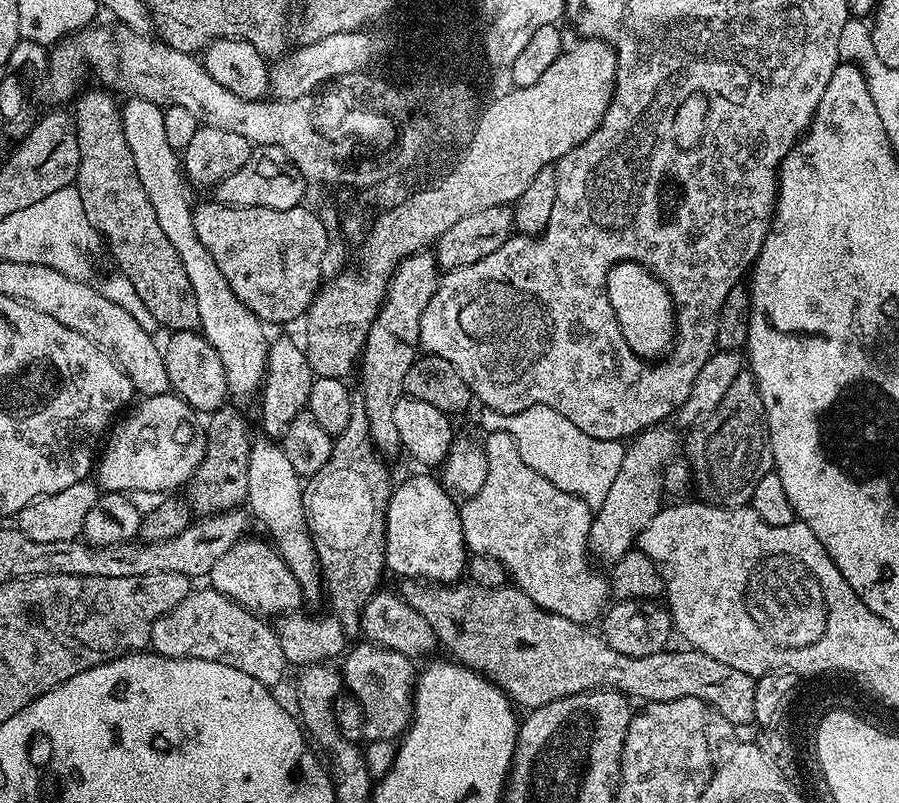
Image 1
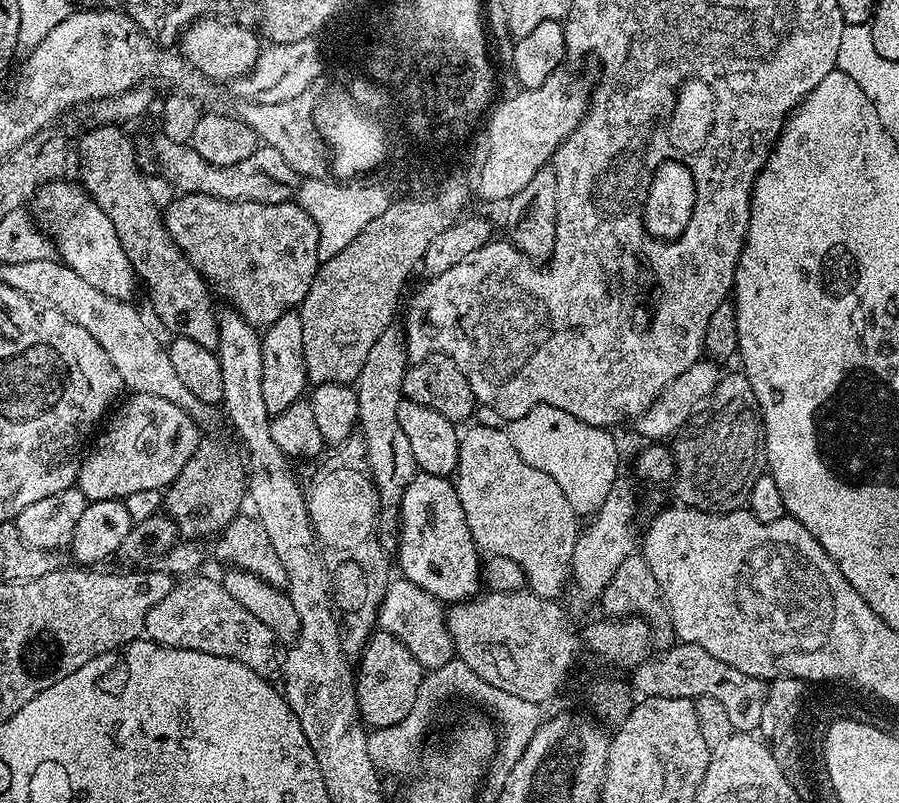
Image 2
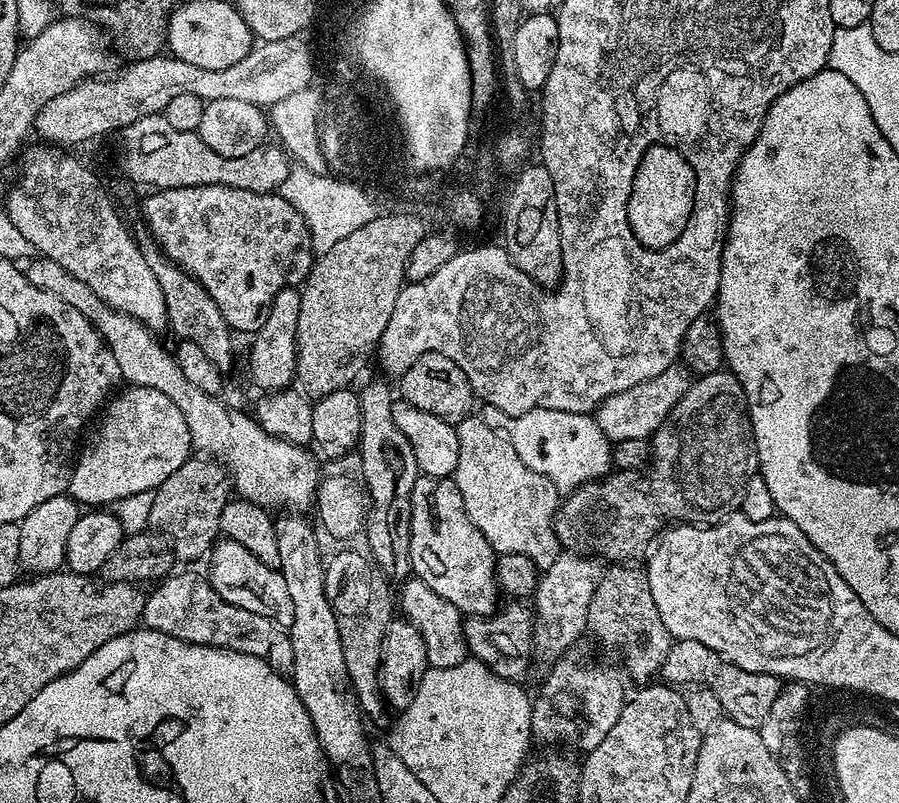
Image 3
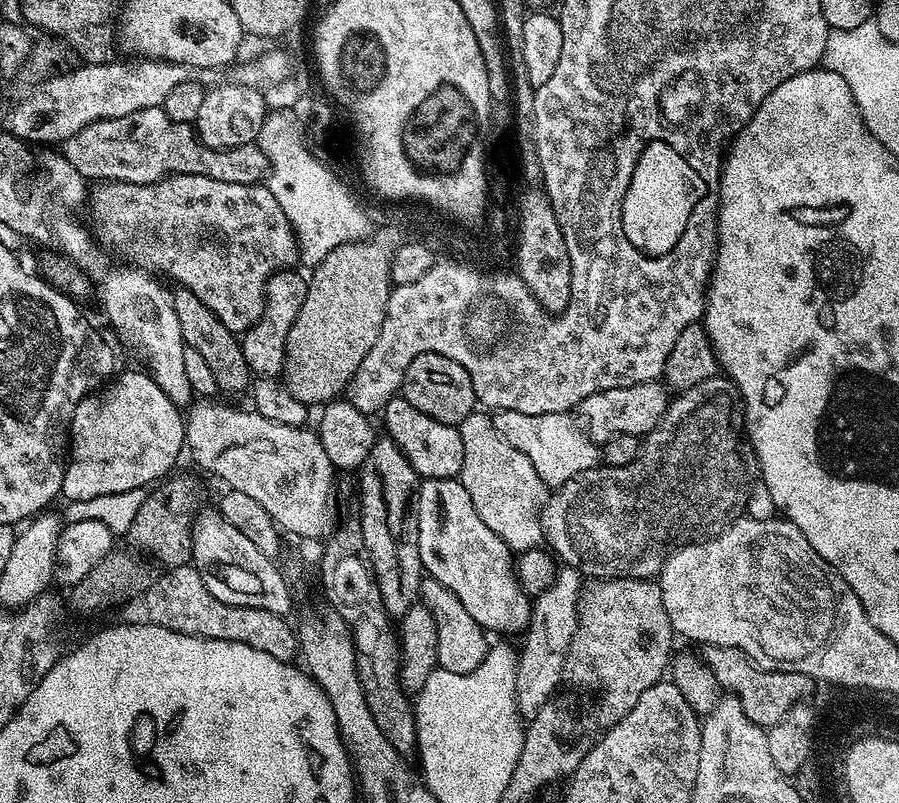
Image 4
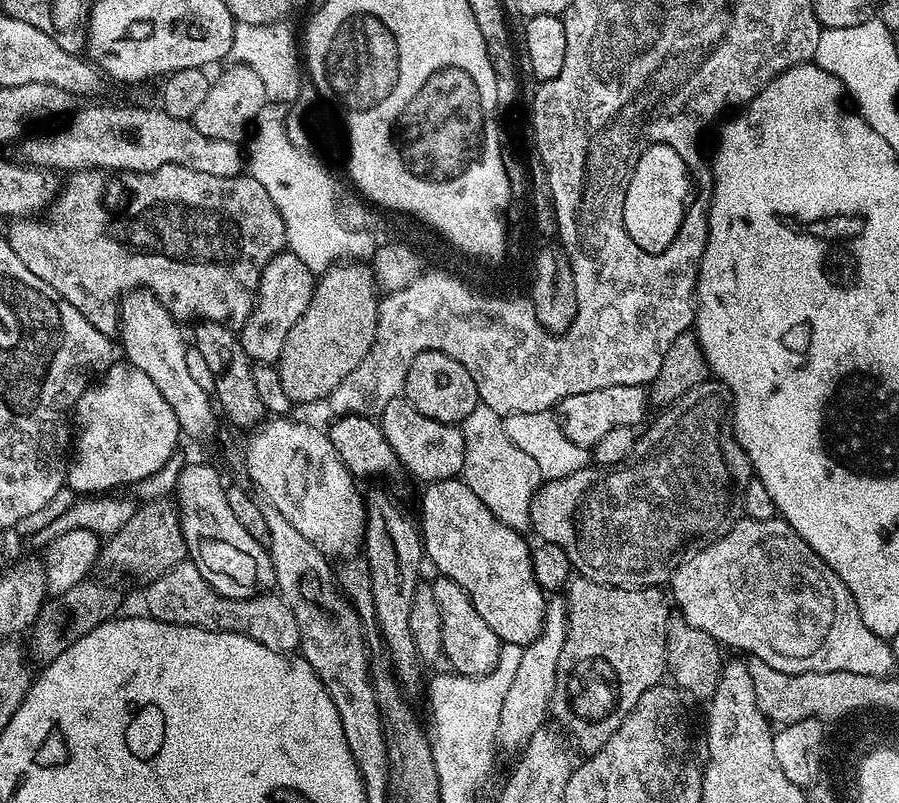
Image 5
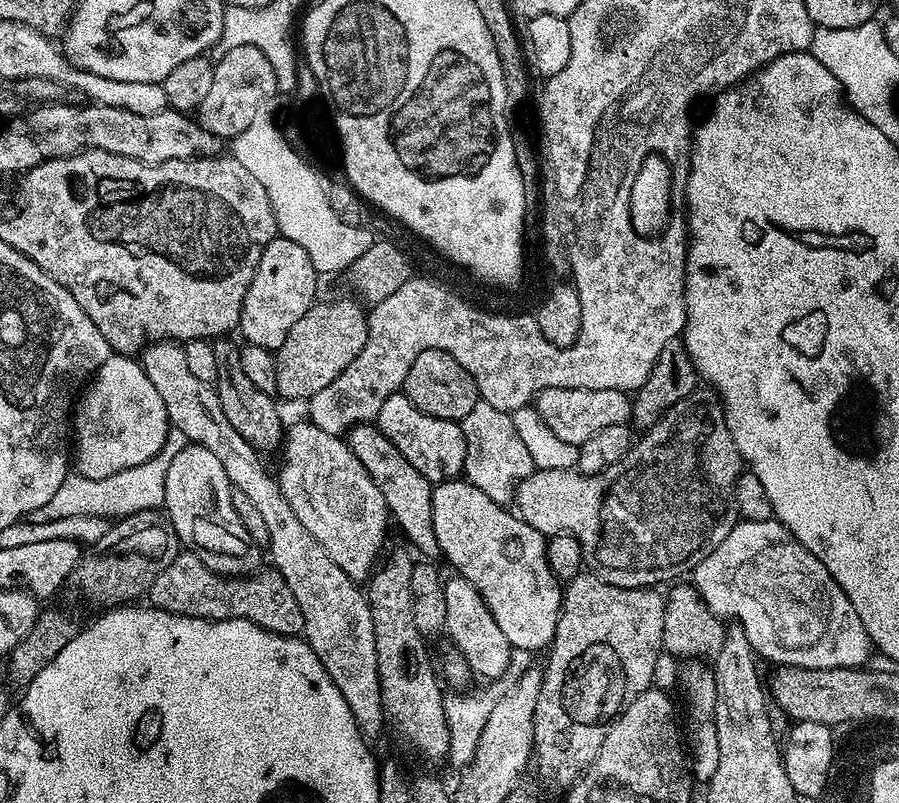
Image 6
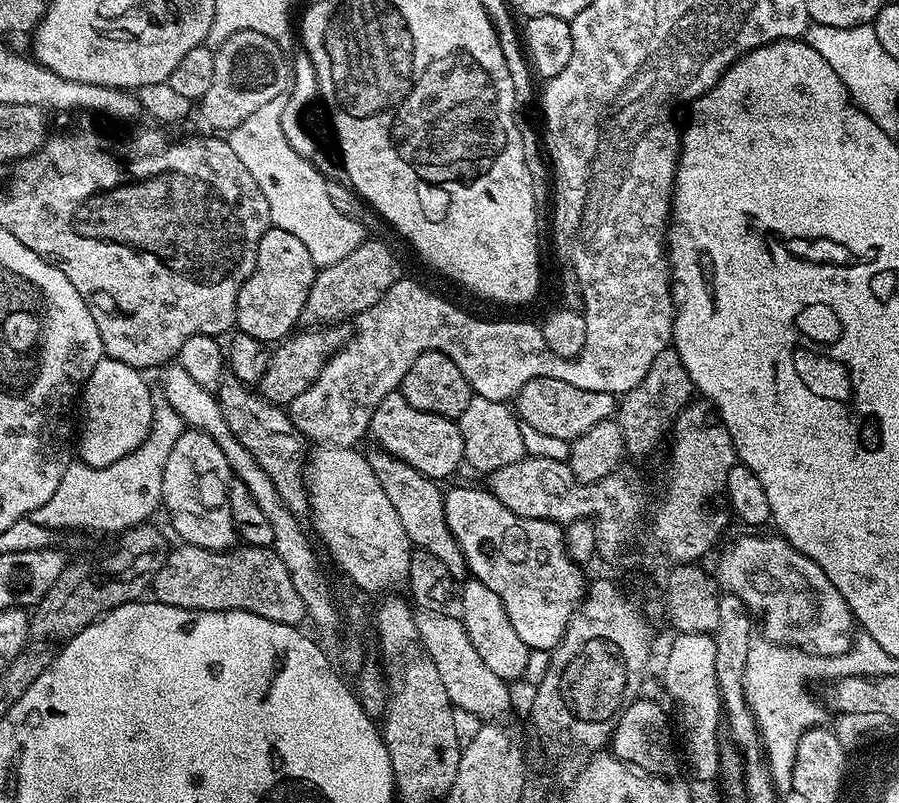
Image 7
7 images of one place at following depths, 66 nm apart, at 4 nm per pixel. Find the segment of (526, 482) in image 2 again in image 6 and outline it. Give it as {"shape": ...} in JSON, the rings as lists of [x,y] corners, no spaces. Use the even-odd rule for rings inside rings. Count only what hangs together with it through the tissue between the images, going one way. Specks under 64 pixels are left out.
{"shape":[[[478,403],[466,418],[459,421],[462,434],[466,438],[466,462],[463,475],[486,498],[505,506],[513,503],[516,487],[534,471],[530,454],[522,438],[518,438],[518,430],[514,430],[511,415],[486,403]]]}

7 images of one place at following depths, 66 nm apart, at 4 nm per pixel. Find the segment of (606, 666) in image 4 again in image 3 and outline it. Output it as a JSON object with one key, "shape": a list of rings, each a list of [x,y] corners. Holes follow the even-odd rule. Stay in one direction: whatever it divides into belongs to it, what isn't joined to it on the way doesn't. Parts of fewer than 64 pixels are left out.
{"shape":[[[612,566],[605,571],[598,582],[598,590],[594,590],[594,598],[590,598],[588,632],[606,647],[617,648],[624,655],[623,667],[627,679],[637,680],[637,685],[644,686],[666,662],[666,654],[670,654],[674,637],[670,630],[666,630],[666,622],[662,622],[658,606],[654,606],[647,571],[636,567],[640,566]]]}

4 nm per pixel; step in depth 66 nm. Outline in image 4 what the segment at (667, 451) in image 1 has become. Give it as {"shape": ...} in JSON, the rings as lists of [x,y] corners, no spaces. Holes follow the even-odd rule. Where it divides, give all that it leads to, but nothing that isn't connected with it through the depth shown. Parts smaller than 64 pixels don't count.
{"shape":[[[564,566],[557,571],[554,582],[532,600],[532,613],[522,636],[524,645],[519,645],[516,661],[516,704],[521,717],[535,716],[539,708],[557,695],[556,687],[562,684],[564,659],[578,626],[576,603],[580,601],[581,591],[579,570]]]}

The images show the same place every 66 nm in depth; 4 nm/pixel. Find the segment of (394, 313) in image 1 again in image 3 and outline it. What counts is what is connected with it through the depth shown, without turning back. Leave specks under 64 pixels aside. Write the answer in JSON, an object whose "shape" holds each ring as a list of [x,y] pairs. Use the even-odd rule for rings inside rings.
{"shape":[[[376,380],[359,389],[360,443],[358,451],[362,458],[362,474],[368,487],[368,534],[374,561],[384,575],[396,582],[409,579],[410,562],[410,514],[414,482],[422,475],[414,450],[406,442],[406,434],[394,423],[392,393],[382,381]]]}

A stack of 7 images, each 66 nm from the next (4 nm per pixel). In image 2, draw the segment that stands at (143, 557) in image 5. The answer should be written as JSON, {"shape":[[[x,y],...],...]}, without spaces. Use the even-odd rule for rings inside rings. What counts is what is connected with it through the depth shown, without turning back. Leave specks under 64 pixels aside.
{"shape":[[[205,435],[196,452],[163,493],[162,508],[172,517],[183,539],[200,542],[203,536],[215,537],[223,532],[235,516],[241,515],[248,482],[245,461],[241,453],[239,456],[232,449],[231,442],[220,436]]]}

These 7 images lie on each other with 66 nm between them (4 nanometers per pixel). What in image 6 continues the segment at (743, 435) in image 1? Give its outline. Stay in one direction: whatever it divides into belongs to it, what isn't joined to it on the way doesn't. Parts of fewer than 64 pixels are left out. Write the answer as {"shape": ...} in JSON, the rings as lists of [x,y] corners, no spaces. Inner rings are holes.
{"shape":[[[711,386],[697,387],[682,402],[678,402],[669,410],[665,416],[652,428],[643,433],[644,436],[635,441],[631,450],[614,466],[602,470],[593,476],[583,476],[579,470],[567,468],[566,470],[542,470],[536,468],[533,472],[516,487],[514,497],[514,508],[520,519],[525,520],[534,530],[538,530],[546,538],[566,534],[573,536],[583,548],[583,563],[587,571],[597,575],[601,580],[605,580],[610,586],[622,586],[623,588],[651,588],[653,586],[667,585],[675,581],[685,572],[691,573],[697,564],[705,560],[711,552],[718,546],[722,546],[722,541],[726,539],[726,534],[734,530],[738,522],[736,503],[734,502],[734,486],[738,482],[742,471],[742,461],[738,446],[734,446],[734,438],[728,429],[728,423],[724,417],[724,402]]]}

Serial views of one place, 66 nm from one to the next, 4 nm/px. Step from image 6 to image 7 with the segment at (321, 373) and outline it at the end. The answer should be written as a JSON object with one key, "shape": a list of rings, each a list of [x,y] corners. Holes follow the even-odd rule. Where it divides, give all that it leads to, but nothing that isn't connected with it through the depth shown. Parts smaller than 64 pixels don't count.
{"shape":[[[320,326],[315,330],[297,331],[295,334],[279,341],[271,349],[266,366],[266,374],[260,379],[258,391],[265,396],[273,406],[287,406],[309,388],[318,378],[322,366],[332,354],[344,347],[350,332],[344,326]],[[300,332],[300,333],[299,333]],[[276,348],[276,349],[275,349]]]}

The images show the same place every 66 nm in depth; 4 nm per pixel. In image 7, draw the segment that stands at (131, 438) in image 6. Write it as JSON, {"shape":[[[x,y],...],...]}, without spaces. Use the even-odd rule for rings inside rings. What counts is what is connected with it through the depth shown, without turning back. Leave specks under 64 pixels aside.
{"shape":[[[104,357],[91,371],[90,378],[81,389],[78,424],[78,448],[81,463],[101,468],[132,453],[147,438],[152,428],[155,399],[139,369]]]}

